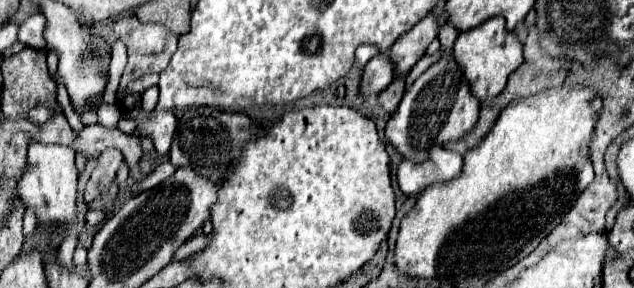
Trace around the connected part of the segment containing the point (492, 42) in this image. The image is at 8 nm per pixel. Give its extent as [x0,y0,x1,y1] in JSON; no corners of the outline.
[453,16,523,100]

